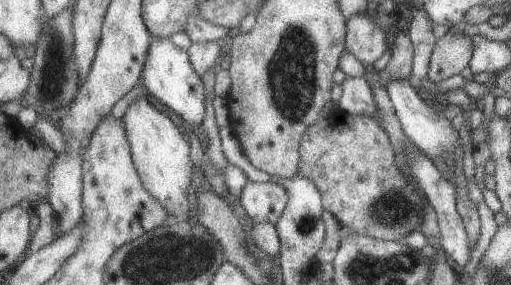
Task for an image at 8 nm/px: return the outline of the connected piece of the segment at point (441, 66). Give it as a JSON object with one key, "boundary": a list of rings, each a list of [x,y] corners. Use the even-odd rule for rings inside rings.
{"boundary":[[[445,33],[436,39],[430,53],[430,82],[440,82],[453,74],[460,74],[469,64],[470,50],[473,50],[473,44],[467,36]]]}

